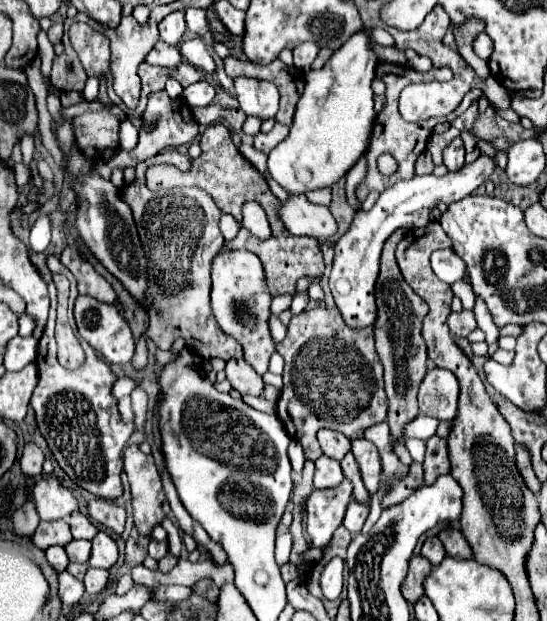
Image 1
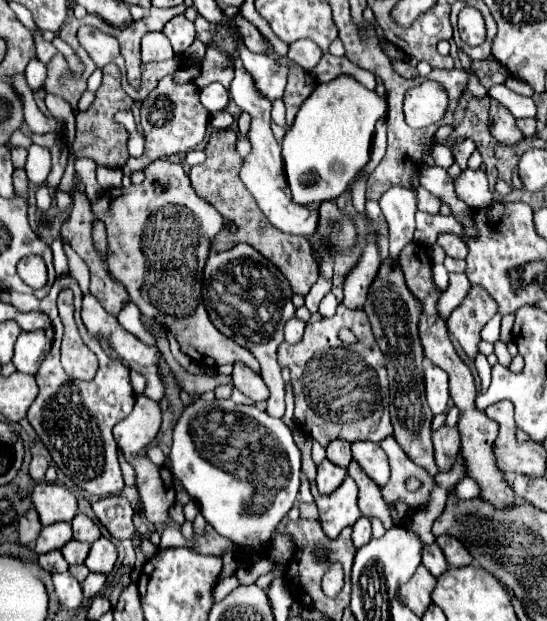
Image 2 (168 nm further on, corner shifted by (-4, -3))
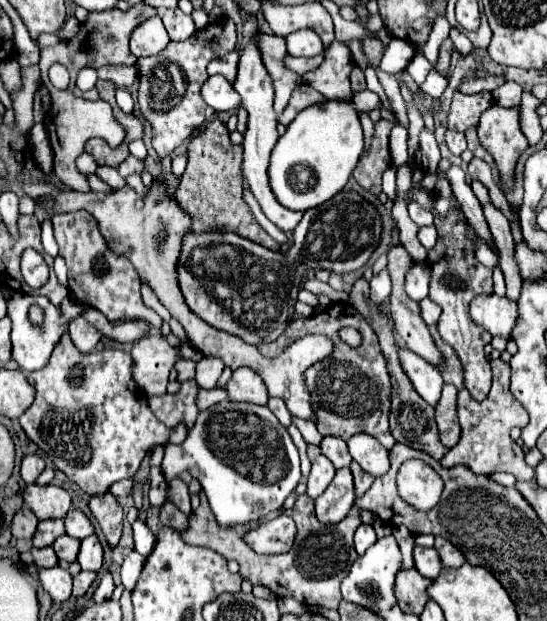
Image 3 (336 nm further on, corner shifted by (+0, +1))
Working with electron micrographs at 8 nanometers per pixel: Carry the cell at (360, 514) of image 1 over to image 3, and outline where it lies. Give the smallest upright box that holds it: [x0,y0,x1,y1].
[354,524,376,554]

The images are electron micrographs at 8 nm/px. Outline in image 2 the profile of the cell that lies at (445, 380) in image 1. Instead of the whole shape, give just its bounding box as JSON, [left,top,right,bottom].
[424,360,450,414]

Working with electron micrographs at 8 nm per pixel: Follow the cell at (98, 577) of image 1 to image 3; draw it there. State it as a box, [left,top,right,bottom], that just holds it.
[72,572,96,598]

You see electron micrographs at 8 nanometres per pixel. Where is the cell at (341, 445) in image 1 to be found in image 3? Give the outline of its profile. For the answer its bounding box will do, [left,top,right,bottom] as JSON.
[320,436,352,468]

